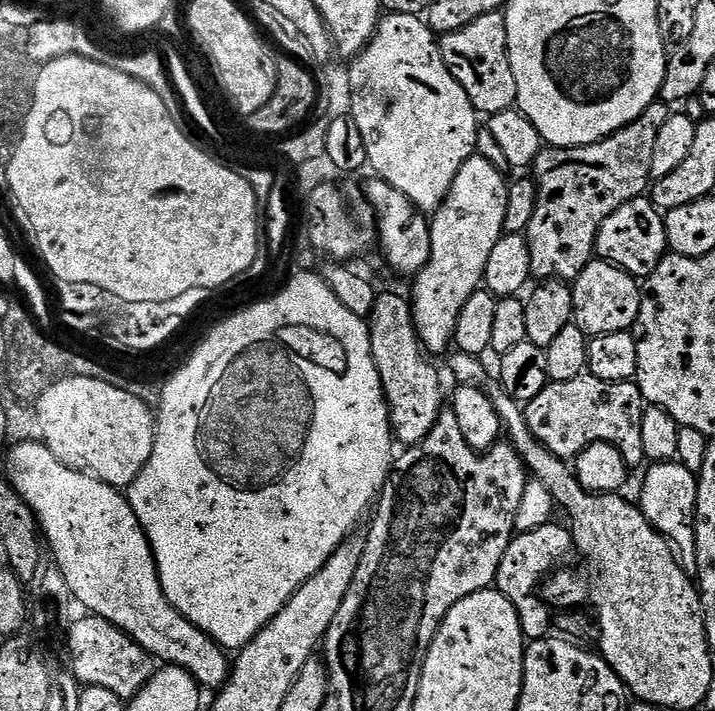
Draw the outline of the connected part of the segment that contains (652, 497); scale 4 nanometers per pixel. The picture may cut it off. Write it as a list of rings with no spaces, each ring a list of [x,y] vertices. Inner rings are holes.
[[[661,460],[647,465],[648,473],[640,484],[638,507],[649,520],[668,539],[668,545],[676,553],[676,561],[682,570],[692,574],[696,571],[696,481],[697,473],[686,470],[676,460]]]

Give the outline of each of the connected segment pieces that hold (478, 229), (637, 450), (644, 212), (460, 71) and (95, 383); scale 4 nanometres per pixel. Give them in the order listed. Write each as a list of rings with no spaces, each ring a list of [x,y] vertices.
[[[474,154],[456,171],[454,182],[430,216],[430,256],[412,284],[412,321],[429,353],[449,351],[466,298],[483,285],[486,258],[504,231],[509,181],[481,154]]]
[[[585,374],[570,382],[549,382],[537,397],[526,404],[528,425],[555,456],[575,458],[594,442],[612,444],[622,454],[629,469],[645,463],[642,450],[642,414],[646,407],[640,387],[632,380],[606,382]]]
[[[636,197],[628,200],[615,212],[605,216],[596,235],[595,253],[603,260],[623,269],[638,280],[643,280],[658,267],[668,250],[663,213],[651,199]]]
[[[503,11],[487,12],[453,32],[443,33],[438,43],[442,62],[446,62],[446,70],[450,70],[458,86],[466,90],[466,98],[470,98],[472,107],[477,113],[504,112],[515,105],[516,87],[508,61]]]
[[[75,375],[56,379],[34,401],[34,411],[42,424],[43,443],[61,462],[121,490],[136,481],[154,450],[153,409],[142,398],[106,381]]]

